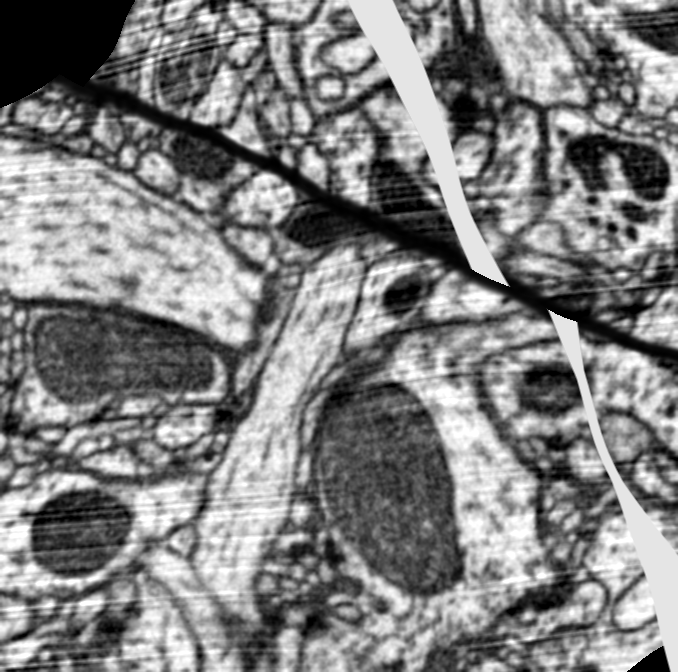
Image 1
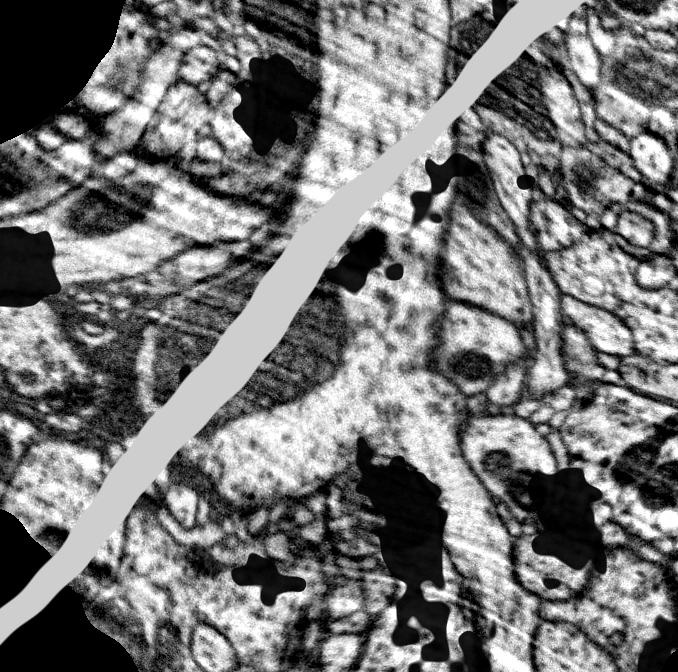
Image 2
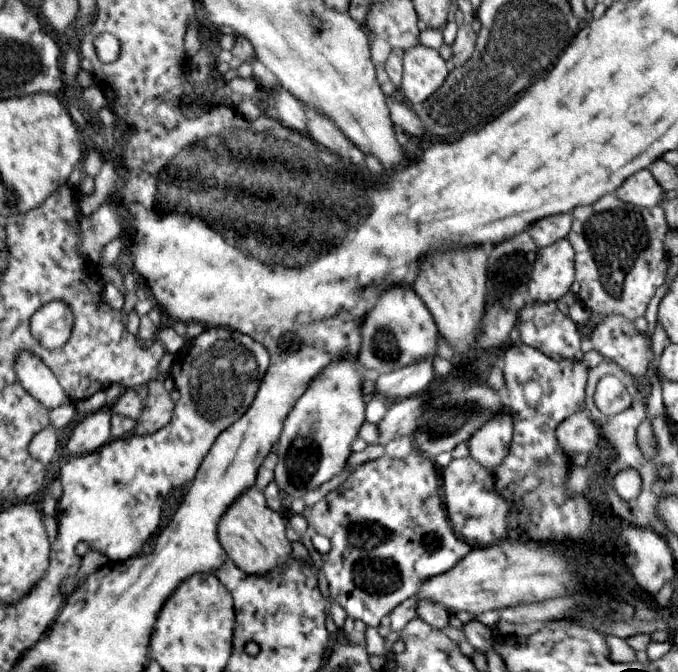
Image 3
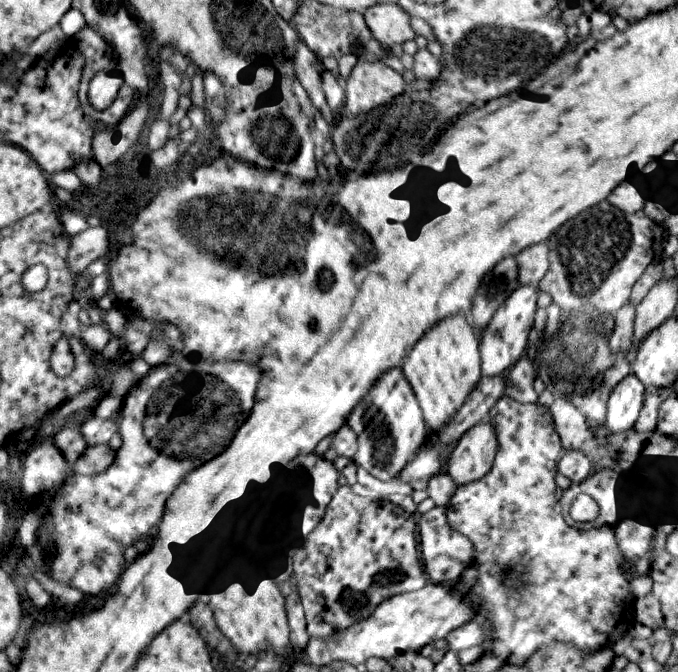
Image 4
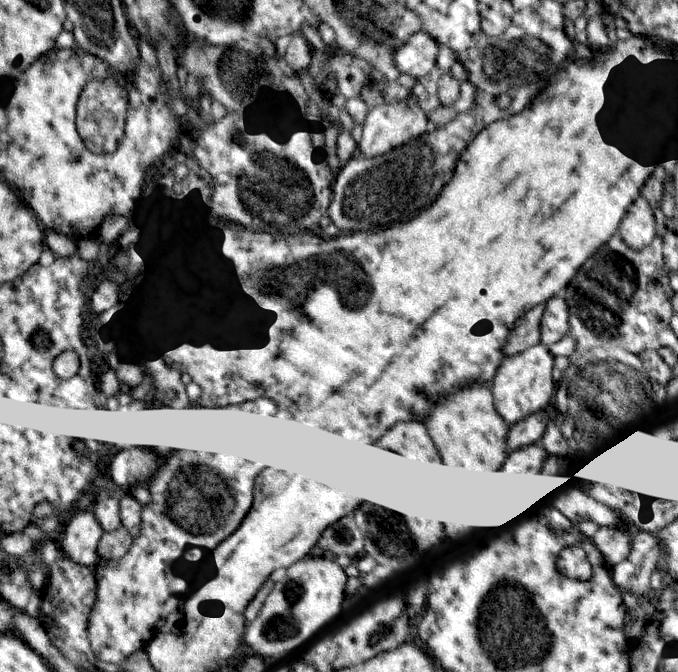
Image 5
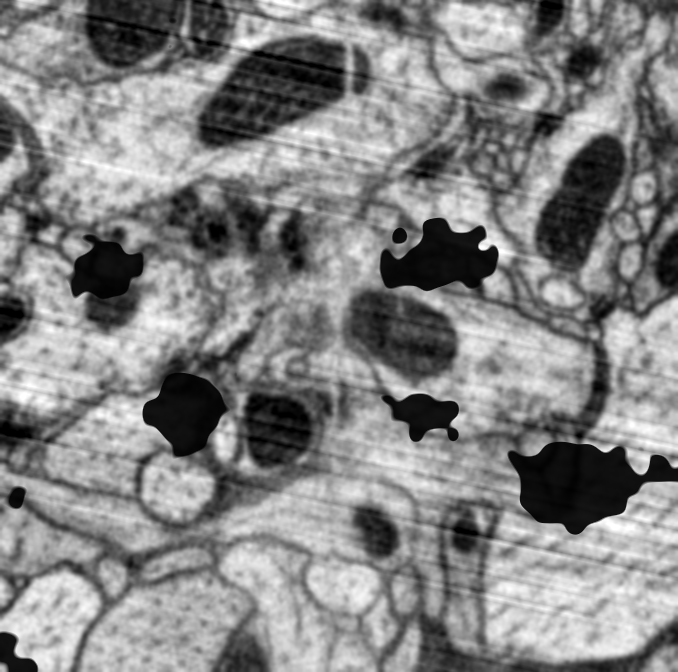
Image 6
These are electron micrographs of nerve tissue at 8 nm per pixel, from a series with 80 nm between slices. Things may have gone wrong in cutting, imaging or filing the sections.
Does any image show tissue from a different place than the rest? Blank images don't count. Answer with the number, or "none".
6

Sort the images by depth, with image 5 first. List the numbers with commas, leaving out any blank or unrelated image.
5, 4, 2, 3, 1

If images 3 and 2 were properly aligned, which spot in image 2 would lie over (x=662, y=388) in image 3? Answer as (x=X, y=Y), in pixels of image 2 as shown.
(x=662, y=183)

